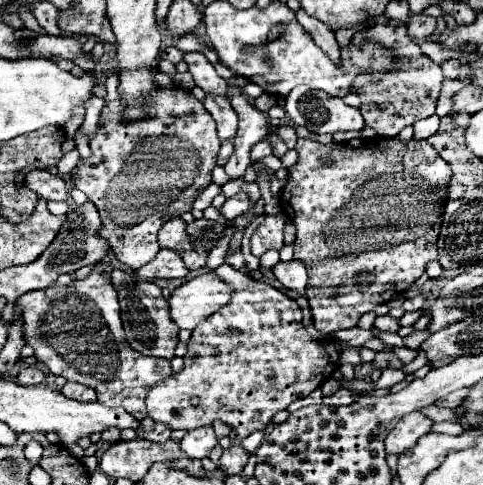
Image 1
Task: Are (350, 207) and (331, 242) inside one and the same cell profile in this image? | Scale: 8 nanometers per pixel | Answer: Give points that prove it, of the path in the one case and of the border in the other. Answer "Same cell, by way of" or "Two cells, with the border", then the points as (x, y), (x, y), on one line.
Same cell, by way of (337, 224)

